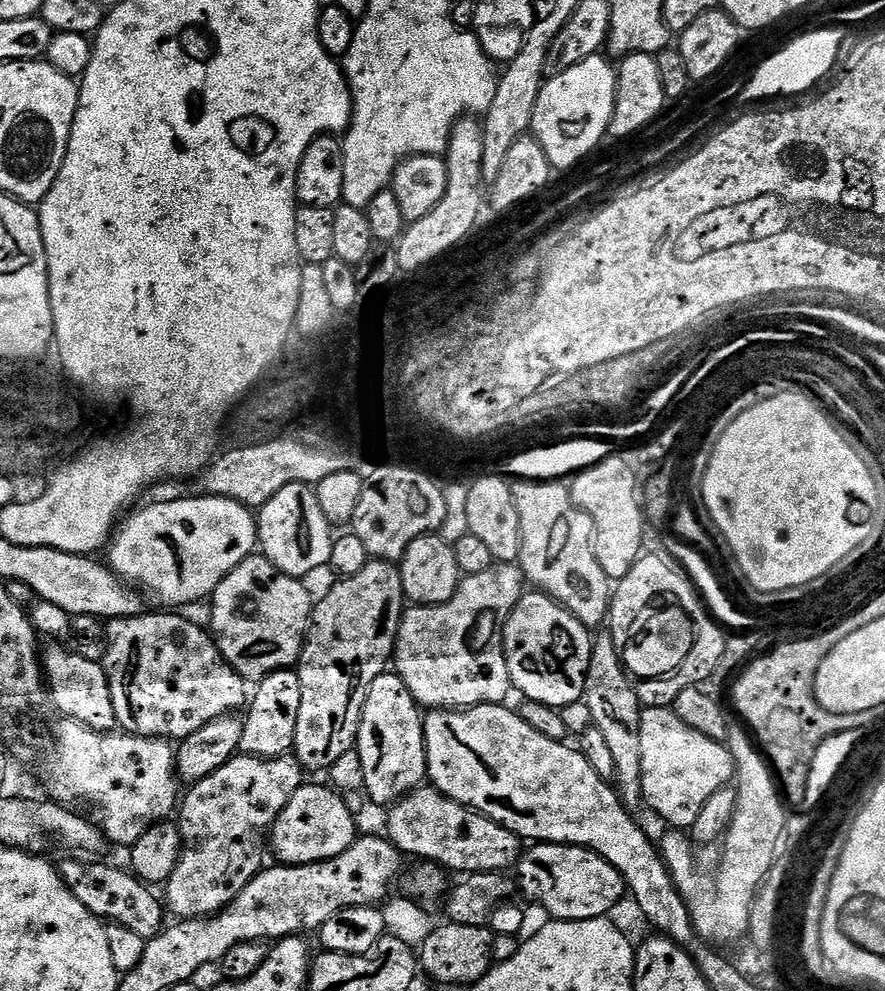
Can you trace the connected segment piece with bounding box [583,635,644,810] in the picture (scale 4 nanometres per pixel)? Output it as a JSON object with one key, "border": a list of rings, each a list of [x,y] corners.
{"border":[[[611,635],[595,637],[592,646],[592,657],[588,667],[588,677],[584,687],[584,703],[588,705],[592,715],[592,723],[598,730],[602,730],[607,744],[610,745],[610,755],[613,756],[616,763],[616,778],[614,787],[620,793],[620,799],[623,801],[625,808],[636,810],[641,807],[644,799],[642,790],[642,734],[640,733],[640,714],[642,705],[640,699],[636,696],[636,691],[632,689],[632,682],[627,672],[624,670],[624,663],[620,661],[618,645]]]}

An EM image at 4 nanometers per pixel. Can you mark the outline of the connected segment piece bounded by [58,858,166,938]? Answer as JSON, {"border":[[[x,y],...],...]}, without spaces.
{"border":[[[92,858],[89,864],[75,864],[72,860],[59,861],[60,877],[71,888],[72,893],[90,910],[99,920],[108,924],[126,926],[133,934],[142,934],[146,938],[157,936],[165,927],[166,908],[161,897],[156,896],[151,887],[137,878],[131,871],[123,872],[112,864],[103,864],[103,859]]]}

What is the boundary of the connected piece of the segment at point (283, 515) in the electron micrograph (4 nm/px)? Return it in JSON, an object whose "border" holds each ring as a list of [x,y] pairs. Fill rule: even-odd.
{"border":[[[291,484],[258,512],[258,548],[264,557],[288,576],[305,578],[311,572],[327,565],[332,559],[333,525],[328,523],[322,506],[318,506],[315,487],[306,484]]]}

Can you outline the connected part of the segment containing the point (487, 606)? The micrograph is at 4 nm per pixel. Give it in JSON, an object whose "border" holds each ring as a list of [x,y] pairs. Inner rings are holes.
{"border":[[[493,563],[490,570],[482,570],[482,574],[464,576],[456,592],[445,602],[445,604],[433,604],[431,606],[412,606],[405,611],[401,622],[400,632],[396,635],[396,650],[394,653],[394,671],[396,675],[406,682],[406,690],[415,698],[416,703],[424,710],[459,710],[461,708],[473,708],[479,704],[504,704],[507,701],[508,692],[513,691],[510,670],[504,653],[504,623],[514,610],[514,606],[520,601],[526,592],[526,577],[516,564]]]}

